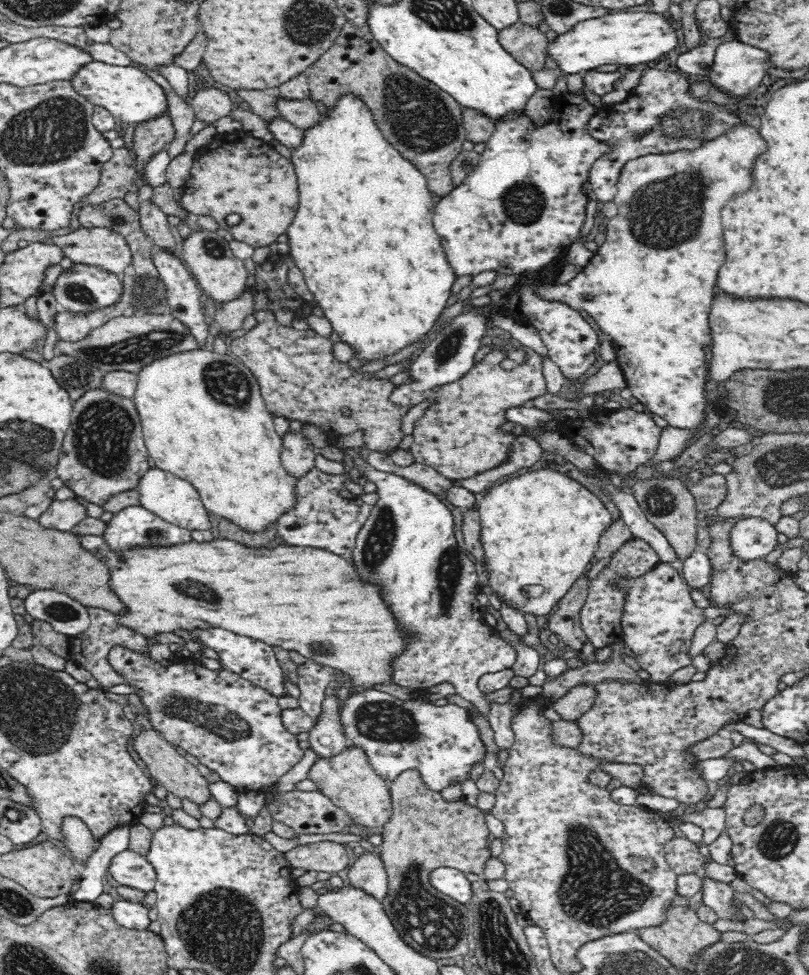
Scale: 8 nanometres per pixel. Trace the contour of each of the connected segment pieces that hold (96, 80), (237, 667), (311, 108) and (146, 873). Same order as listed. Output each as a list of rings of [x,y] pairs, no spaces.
[[[92,59],[78,67],[68,81],[76,92],[87,98],[95,107],[105,108],[118,122],[134,124],[168,111],[165,92],[146,72],[131,64],[118,66]]]
[[[194,627],[189,630],[189,634],[193,640],[197,640],[206,648],[217,652],[224,669],[243,676],[245,680],[250,680],[253,684],[260,685],[261,688],[272,692],[277,698],[286,696],[283,686],[284,676],[282,676],[280,665],[274,656],[274,650],[269,644],[248,638],[248,636],[238,636],[238,634],[232,636],[233,632],[220,627]]]
[[[278,95],[275,98],[275,109],[279,116],[301,129],[316,124],[321,115],[318,108],[308,98],[290,99]]]
[[[128,849],[112,858],[108,874],[114,884],[137,888],[145,893],[153,890],[157,877],[145,856]]]

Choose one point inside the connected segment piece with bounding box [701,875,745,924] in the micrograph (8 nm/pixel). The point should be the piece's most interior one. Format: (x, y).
(719, 896)

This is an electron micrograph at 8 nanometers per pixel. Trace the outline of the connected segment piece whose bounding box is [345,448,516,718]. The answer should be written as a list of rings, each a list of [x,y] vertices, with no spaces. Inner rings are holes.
[[[345,448],[345,455],[348,456],[348,460],[350,460],[362,475],[364,475],[365,479],[376,485],[375,493],[376,496],[378,496],[377,501],[374,502],[374,505],[371,507],[371,513],[368,515],[367,521],[364,523],[362,530],[358,533],[355,544],[356,550],[354,550],[354,562],[356,562],[358,570],[362,572],[362,576],[364,576],[366,580],[372,580],[372,582],[378,580],[378,582],[382,582],[382,584],[386,586],[386,600],[390,602],[390,606],[392,606],[396,618],[398,618],[408,630],[414,630],[414,634],[408,634],[414,636],[414,640],[408,642],[408,650],[406,650],[402,656],[394,658],[394,662],[392,662],[392,667],[394,667],[394,676],[392,676],[393,683],[400,684],[400,686],[411,690],[428,690],[428,688],[434,686],[434,684],[441,684],[447,681],[454,685],[456,693],[460,695],[460,697],[471,703],[480,715],[487,718],[491,710],[491,704],[488,704],[488,702],[484,700],[482,688],[478,686],[478,677],[483,677],[486,673],[495,673],[504,669],[510,669],[515,663],[516,651],[500,637],[495,627],[490,627],[483,622],[485,612],[479,605],[478,598],[476,597],[480,592],[478,575],[476,574],[476,568],[472,560],[470,560],[462,550],[458,549],[456,537],[454,536],[455,524],[452,512],[438,495],[435,495],[426,487],[418,485],[416,482],[412,482],[412,480],[406,480],[404,476],[398,476],[398,474],[392,472],[380,471],[372,467],[356,448]]]

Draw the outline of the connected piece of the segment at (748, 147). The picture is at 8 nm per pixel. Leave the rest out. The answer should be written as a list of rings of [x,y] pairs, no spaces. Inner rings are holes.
[[[744,122],[732,124],[728,130],[720,133],[714,139],[704,139],[699,147],[664,154],[640,156],[640,158],[628,161],[626,166],[622,168],[622,174],[620,174],[613,200],[618,206],[618,214],[613,219],[605,220],[602,229],[606,232],[606,241],[592,257],[591,263],[582,269],[582,272],[576,278],[566,282],[566,284],[550,285],[547,283],[536,285],[533,288],[534,296],[539,296],[548,301],[552,300],[567,304],[571,309],[577,311],[586,310],[590,316],[594,317],[604,333],[612,337],[615,356],[618,364],[622,367],[627,387],[631,390],[632,396],[638,398],[639,402],[646,408],[649,408],[654,414],[664,418],[669,427],[681,429],[698,427],[698,430],[705,428],[702,426],[702,418],[706,416],[706,411],[710,411],[711,405],[710,390],[707,384],[707,351],[712,339],[710,339],[708,319],[711,311],[712,294],[717,288],[718,268],[720,268],[720,264],[726,258],[722,226],[720,226],[720,210],[722,210],[724,202],[734,192],[742,192],[744,188],[748,188],[748,184],[750,184],[748,168],[752,164],[752,158],[756,154],[764,152],[764,148],[766,148],[766,142],[758,134],[758,130]]]

